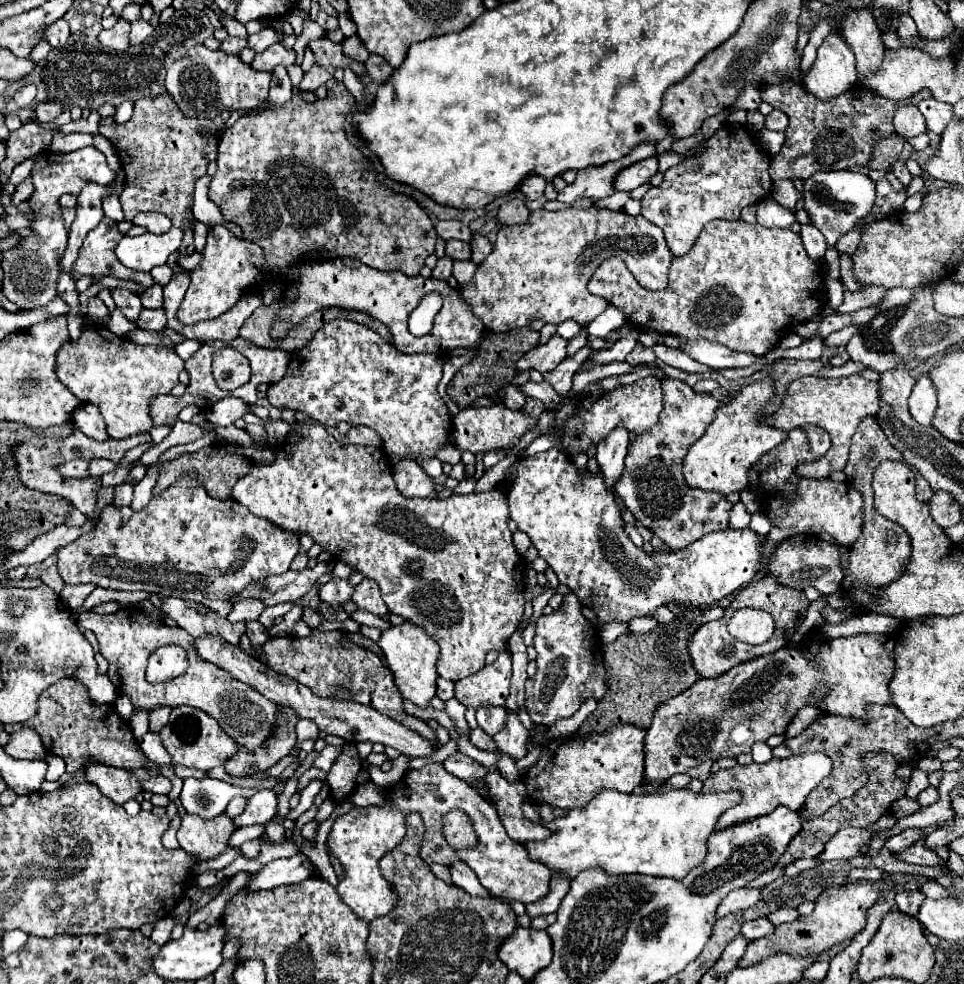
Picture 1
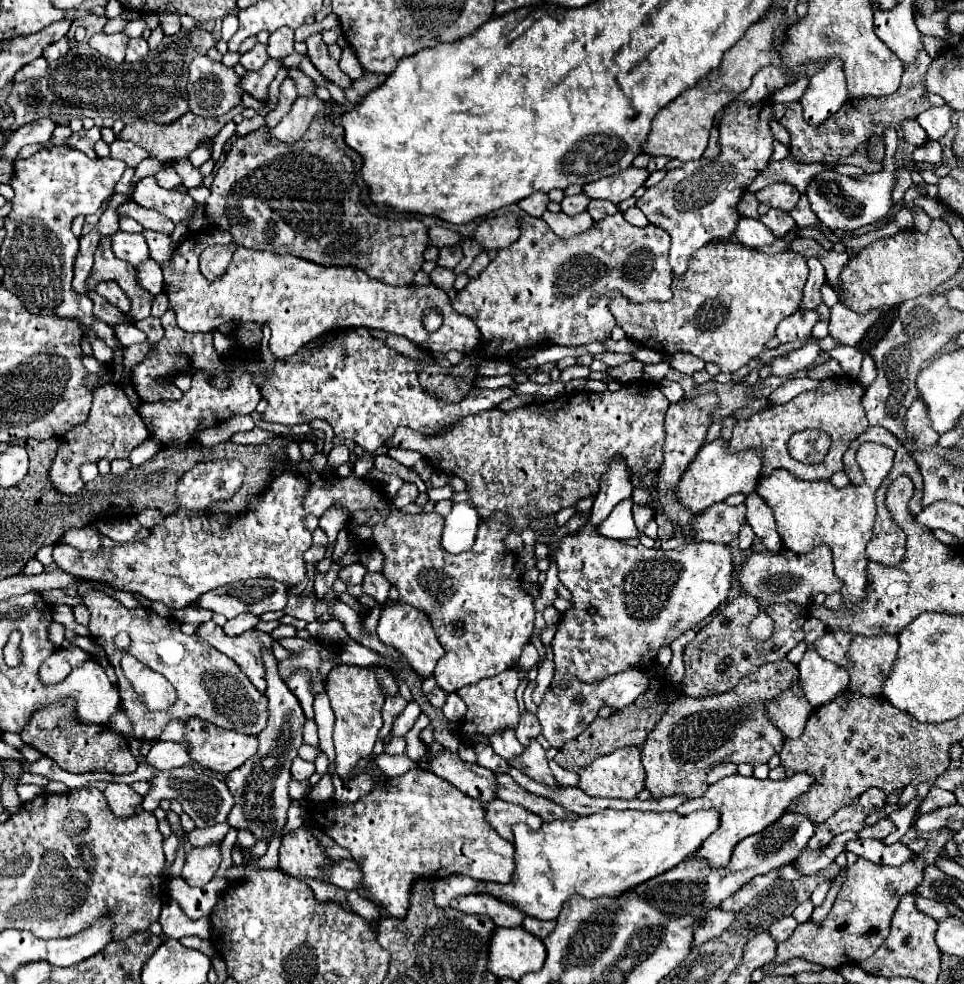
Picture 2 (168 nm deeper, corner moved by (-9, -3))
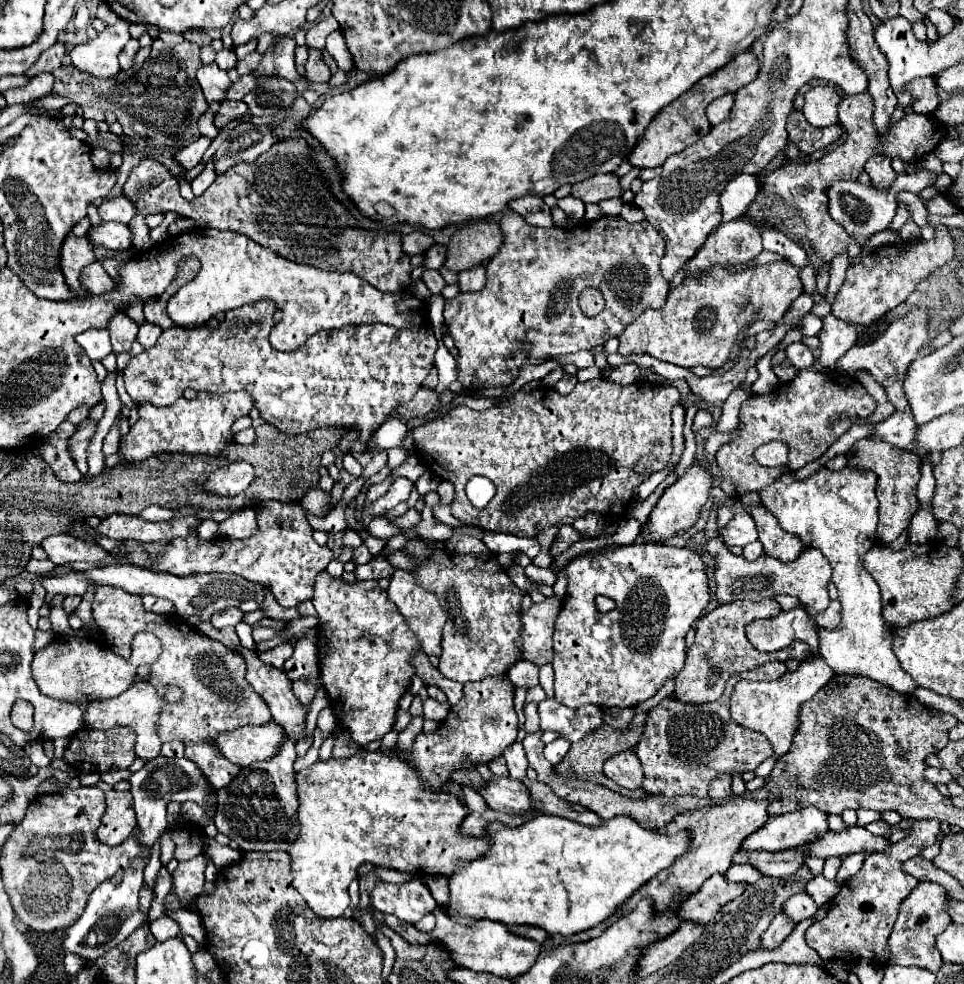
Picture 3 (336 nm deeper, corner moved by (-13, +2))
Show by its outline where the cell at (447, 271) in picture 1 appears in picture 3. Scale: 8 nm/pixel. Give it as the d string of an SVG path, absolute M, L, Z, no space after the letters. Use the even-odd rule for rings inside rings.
M425 271L423 275L421 275L421 281L427 285L427 289L433 293L433 295L439 295L441 293L441 289L445 287L445 281L443 281L443 277L441 277L441 273L439 271Z

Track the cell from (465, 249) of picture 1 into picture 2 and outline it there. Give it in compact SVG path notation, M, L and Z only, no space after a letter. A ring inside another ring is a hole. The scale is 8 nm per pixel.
M445 246L445 248L441 248L441 252L439 252L437 266L455 268L461 260L463 260L463 250L461 250L461 246Z

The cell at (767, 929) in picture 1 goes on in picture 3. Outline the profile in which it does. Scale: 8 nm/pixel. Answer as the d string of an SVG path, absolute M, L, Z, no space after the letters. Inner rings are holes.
M805 891L793 895L793 897L783 905L783 911L789 913L789 917L791 917L795 923L813 917L817 909L819 909L817 903L815 903L815 901L813 901Z

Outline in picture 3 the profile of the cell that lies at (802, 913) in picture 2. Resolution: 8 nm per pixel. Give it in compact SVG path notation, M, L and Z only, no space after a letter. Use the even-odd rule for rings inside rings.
M819 875L807 883L805 891L817 901L817 905L825 905L829 899L833 899L837 895L839 887L841 887L839 881L829 881L823 875Z

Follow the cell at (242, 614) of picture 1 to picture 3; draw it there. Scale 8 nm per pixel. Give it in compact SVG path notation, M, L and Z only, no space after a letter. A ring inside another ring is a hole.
M225 609L221 613L215 613L211 617L211 625L217 627L217 629L223 629L223 627L235 627L239 621L243 619L243 613L239 609Z

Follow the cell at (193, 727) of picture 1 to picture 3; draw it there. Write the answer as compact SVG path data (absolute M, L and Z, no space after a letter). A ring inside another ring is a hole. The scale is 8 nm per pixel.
M269 721L261 727L241 727L233 733L223 733L213 741L219 751L237 765L251 765L255 761L269 761L285 741L285 731L279 723Z

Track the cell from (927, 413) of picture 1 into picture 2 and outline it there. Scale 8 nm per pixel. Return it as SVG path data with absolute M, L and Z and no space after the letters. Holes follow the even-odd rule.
M917 398L907 412L907 430L919 446L933 446L939 440L939 434L929 424L929 410L921 398Z

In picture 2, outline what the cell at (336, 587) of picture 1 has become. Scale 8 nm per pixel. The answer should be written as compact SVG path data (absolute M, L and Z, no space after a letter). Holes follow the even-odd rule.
M357 562L351 566L345 566L339 570L339 580L343 580L347 586L361 586L363 578L365 578L365 568Z

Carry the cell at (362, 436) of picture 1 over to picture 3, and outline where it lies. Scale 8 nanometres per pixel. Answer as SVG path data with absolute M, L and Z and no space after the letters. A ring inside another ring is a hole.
M599 377L587 383L577 383L569 395L537 387L533 391L521 389L487 411L473 411L459 405L447 415L413 429L413 437L427 467L439 479L449 479L453 483L455 499L451 513L461 525L517 537L537 537L547 527L573 525L575 519L585 517L587 513L603 515L609 521L617 521L629 513L627 505L633 503L637 485L661 471L671 459L671 409L679 401L681 393L673 385L637 381L625 387ZM473 475L489 477L497 487L495 497L485 509L473 507L465 495L465 483Z

